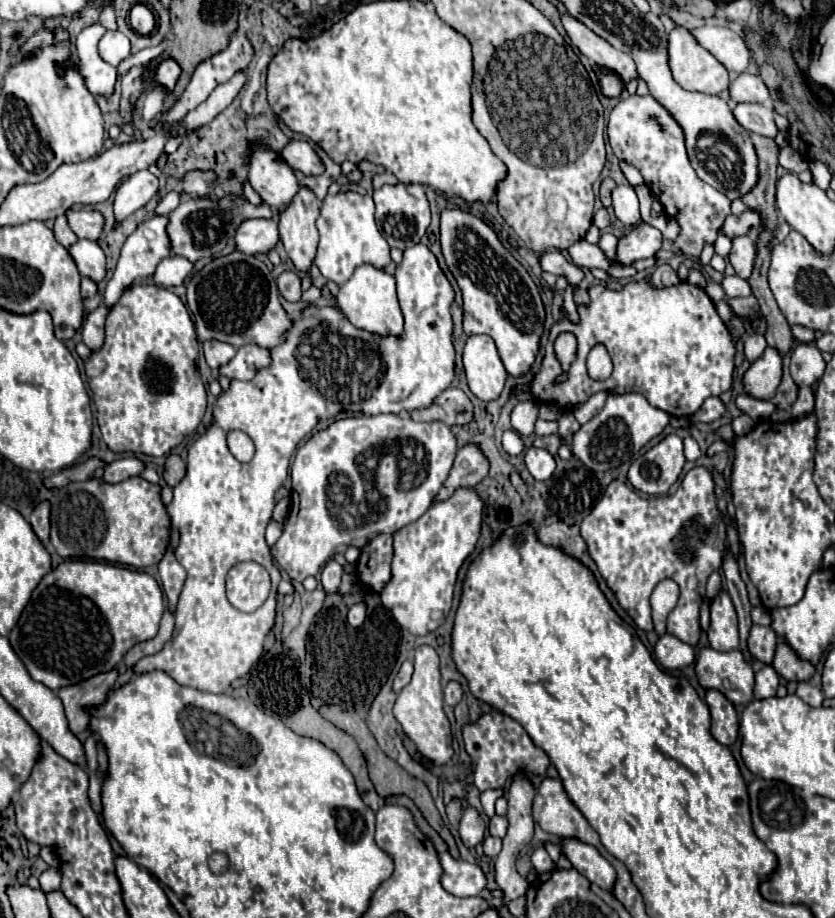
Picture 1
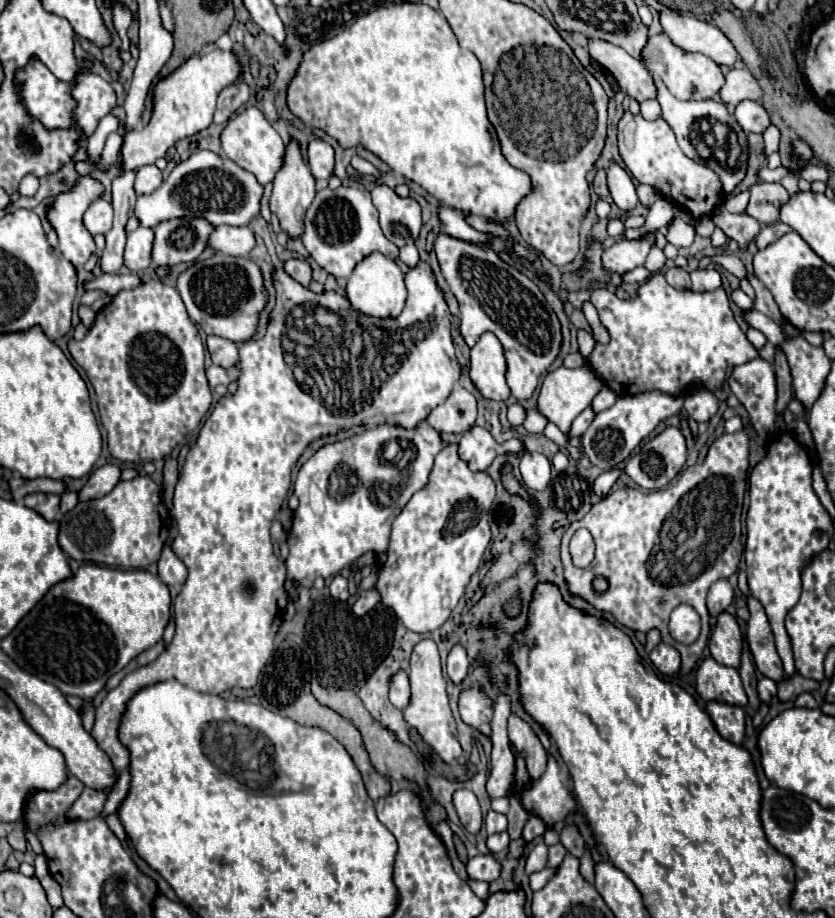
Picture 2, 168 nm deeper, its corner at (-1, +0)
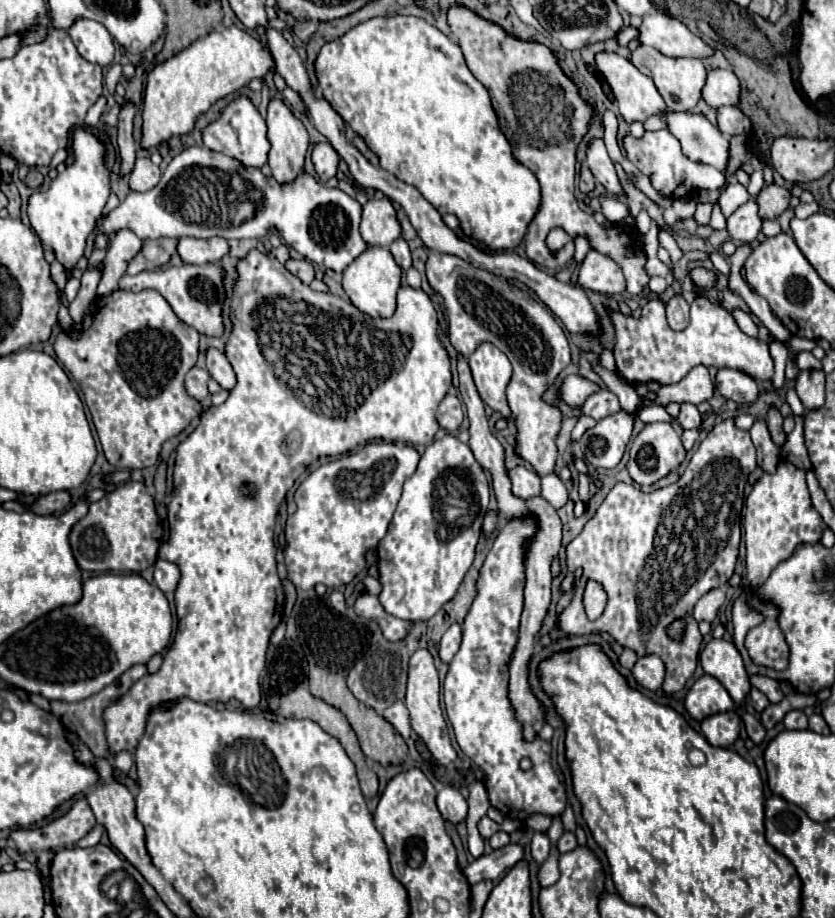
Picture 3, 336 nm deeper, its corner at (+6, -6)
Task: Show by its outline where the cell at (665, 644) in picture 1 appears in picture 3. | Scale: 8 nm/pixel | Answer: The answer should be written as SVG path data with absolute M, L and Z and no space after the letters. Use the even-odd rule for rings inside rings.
M643 656L637 660L637 664L631 670L633 678L637 680L639 686L655 692L661 688L663 678L665 678L665 670L663 670L663 662L659 656Z

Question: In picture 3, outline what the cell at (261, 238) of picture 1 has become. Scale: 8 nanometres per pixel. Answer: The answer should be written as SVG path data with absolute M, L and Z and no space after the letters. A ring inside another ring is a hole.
M179 238L177 242L177 254L185 264L205 264L205 262L215 262L221 256L229 252L229 244L225 238Z

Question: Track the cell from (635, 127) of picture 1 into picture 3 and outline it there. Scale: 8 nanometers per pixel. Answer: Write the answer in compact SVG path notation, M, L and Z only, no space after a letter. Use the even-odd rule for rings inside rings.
M669 130L645 132L645 136L641 140L637 140L633 136L627 136L625 138L625 150L627 150L627 158L643 174L647 174L651 178L653 188L663 192L663 196L667 196L667 198L685 198L685 196L691 196L697 188L715 190L715 188L723 188L725 186L725 176L719 170L715 170L713 166L691 162L681 152L681 146L679 146L677 138Z

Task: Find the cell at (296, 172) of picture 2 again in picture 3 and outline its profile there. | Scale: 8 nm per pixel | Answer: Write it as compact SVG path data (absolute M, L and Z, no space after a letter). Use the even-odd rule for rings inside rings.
M273 98L267 106L267 138L271 142L269 166L273 178L289 182L299 176L309 146L309 134L283 100Z

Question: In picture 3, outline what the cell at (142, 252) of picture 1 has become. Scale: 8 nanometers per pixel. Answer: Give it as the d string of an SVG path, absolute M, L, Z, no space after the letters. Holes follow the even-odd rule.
M119 230L115 234L101 262L101 282L97 288L97 296L105 296L117 290L119 278L125 274L131 258L135 258L135 254L141 250L141 244L143 240L131 234L131 230Z

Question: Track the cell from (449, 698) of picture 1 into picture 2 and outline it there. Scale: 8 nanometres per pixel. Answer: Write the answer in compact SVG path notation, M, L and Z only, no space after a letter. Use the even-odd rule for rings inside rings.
M454 646L452 652L448 654L448 676L454 684L462 684L462 680L466 678L468 674L468 656L466 656L466 650L462 646Z

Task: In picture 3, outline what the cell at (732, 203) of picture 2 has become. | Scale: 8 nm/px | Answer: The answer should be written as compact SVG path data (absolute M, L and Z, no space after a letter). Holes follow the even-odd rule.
M729 182L721 196L719 196L719 204L721 204L721 210L725 216L731 216L735 212L735 208L739 208L743 202L747 202L749 194L747 194L747 188L741 186L739 182Z

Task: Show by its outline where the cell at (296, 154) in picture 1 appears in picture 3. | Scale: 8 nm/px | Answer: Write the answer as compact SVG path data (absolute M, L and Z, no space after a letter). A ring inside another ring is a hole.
M329 142L317 144L315 150L313 150L313 164L315 164L317 178L321 182L327 182L329 178L333 178L337 174L339 154L333 150L333 146Z

